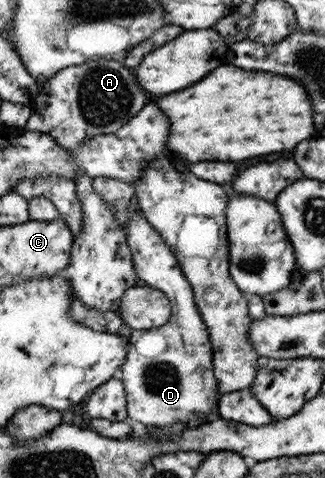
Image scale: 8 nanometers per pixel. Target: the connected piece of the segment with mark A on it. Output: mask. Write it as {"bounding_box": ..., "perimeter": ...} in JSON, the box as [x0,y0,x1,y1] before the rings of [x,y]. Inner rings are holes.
{"bounding_box":[23,58,149,151],"perimeter":[[[106,58],[89,59],[60,69],[38,85],[48,105],[42,113],[32,114],[23,128],[50,135],[68,151],[88,137],[116,132],[149,102],[146,100],[147,93],[136,83],[132,68]]]}

